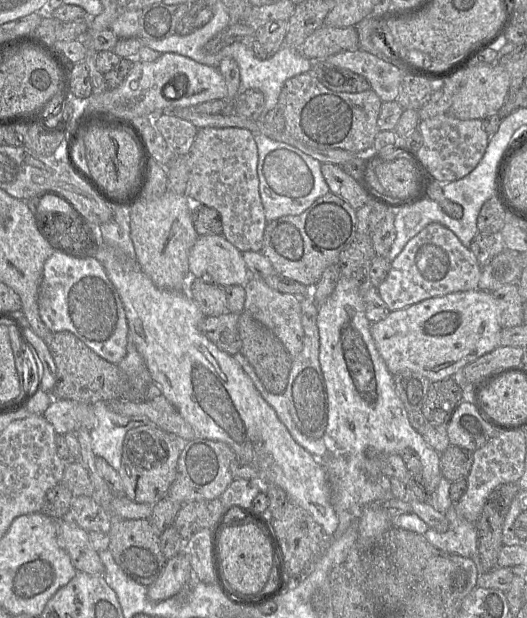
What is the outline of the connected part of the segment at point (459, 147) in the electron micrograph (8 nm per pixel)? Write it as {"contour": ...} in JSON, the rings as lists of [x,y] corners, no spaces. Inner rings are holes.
{"contour":[[[449,113],[420,120],[417,128],[423,137],[423,144],[416,153],[432,178],[440,183],[456,181],[469,174],[482,159],[490,138],[482,120],[461,120]]]}

